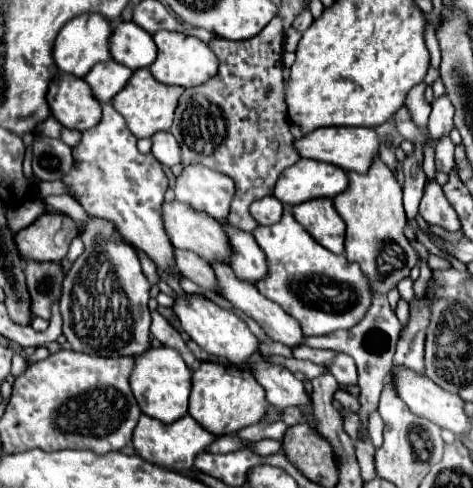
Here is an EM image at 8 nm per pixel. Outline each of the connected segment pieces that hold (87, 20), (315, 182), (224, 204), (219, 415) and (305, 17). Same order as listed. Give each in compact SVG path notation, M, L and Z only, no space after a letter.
M83 13L83 15L77 15L75 19L67 21L65 27L59 31L55 49L53 49L57 67L65 73L85 77L93 65L97 65L101 61L109 61L111 59L111 51L109 51L111 31L113 31L111 21L99 13Z
M301 157L293 167L281 173L273 195L283 205L293 207L317 197L337 197L347 187L349 179L341 167Z
M185 165L175 183L175 199L225 221L233 199L233 179L203 165Z
M203 363L193 371L193 389L189 397L189 415L213 435L231 435L247 425L259 423L267 413L265 389L247 369L225 367L221 363Z
M303 7L303 11L301 11L301 13L295 17L295 21L293 21L293 27L295 27L295 29L299 29L299 31L305 31L311 23L313 23L313 17L311 17L309 9L307 9L307 7Z

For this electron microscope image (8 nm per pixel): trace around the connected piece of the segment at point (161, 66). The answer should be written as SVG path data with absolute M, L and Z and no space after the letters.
M157 31L153 35L153 39L155 39L159 53L157 53L155 63L149 69L157 81L161 81L165 85L197 87L197 85L209 81L217 73L217 67L219 67L217 55L201 39L187 35L187 33L179 33L179 31Z

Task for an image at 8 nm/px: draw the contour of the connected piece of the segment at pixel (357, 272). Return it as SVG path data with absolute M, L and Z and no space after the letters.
M285 207L279 223L255 227L253 237L263 249L269 269L255 287L267 299L281 305L285 313L295 317L303 335L327 335L331 331L349 329L365 317L373 293L369 291L369 283L365 283L361 269L355 263L347 263L343 255L333 255L313 241L311 235L293 219L289 207Z

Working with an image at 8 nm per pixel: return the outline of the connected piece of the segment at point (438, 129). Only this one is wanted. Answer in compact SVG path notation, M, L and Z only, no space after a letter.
M441 95L433 101L431 105L431 115L429 115L429 131L433 135L433 139L437 141L439 137L443 137L445 133L449 133L453 129L453 113L455 113L455 107L453 103L449 101L447 95Z

